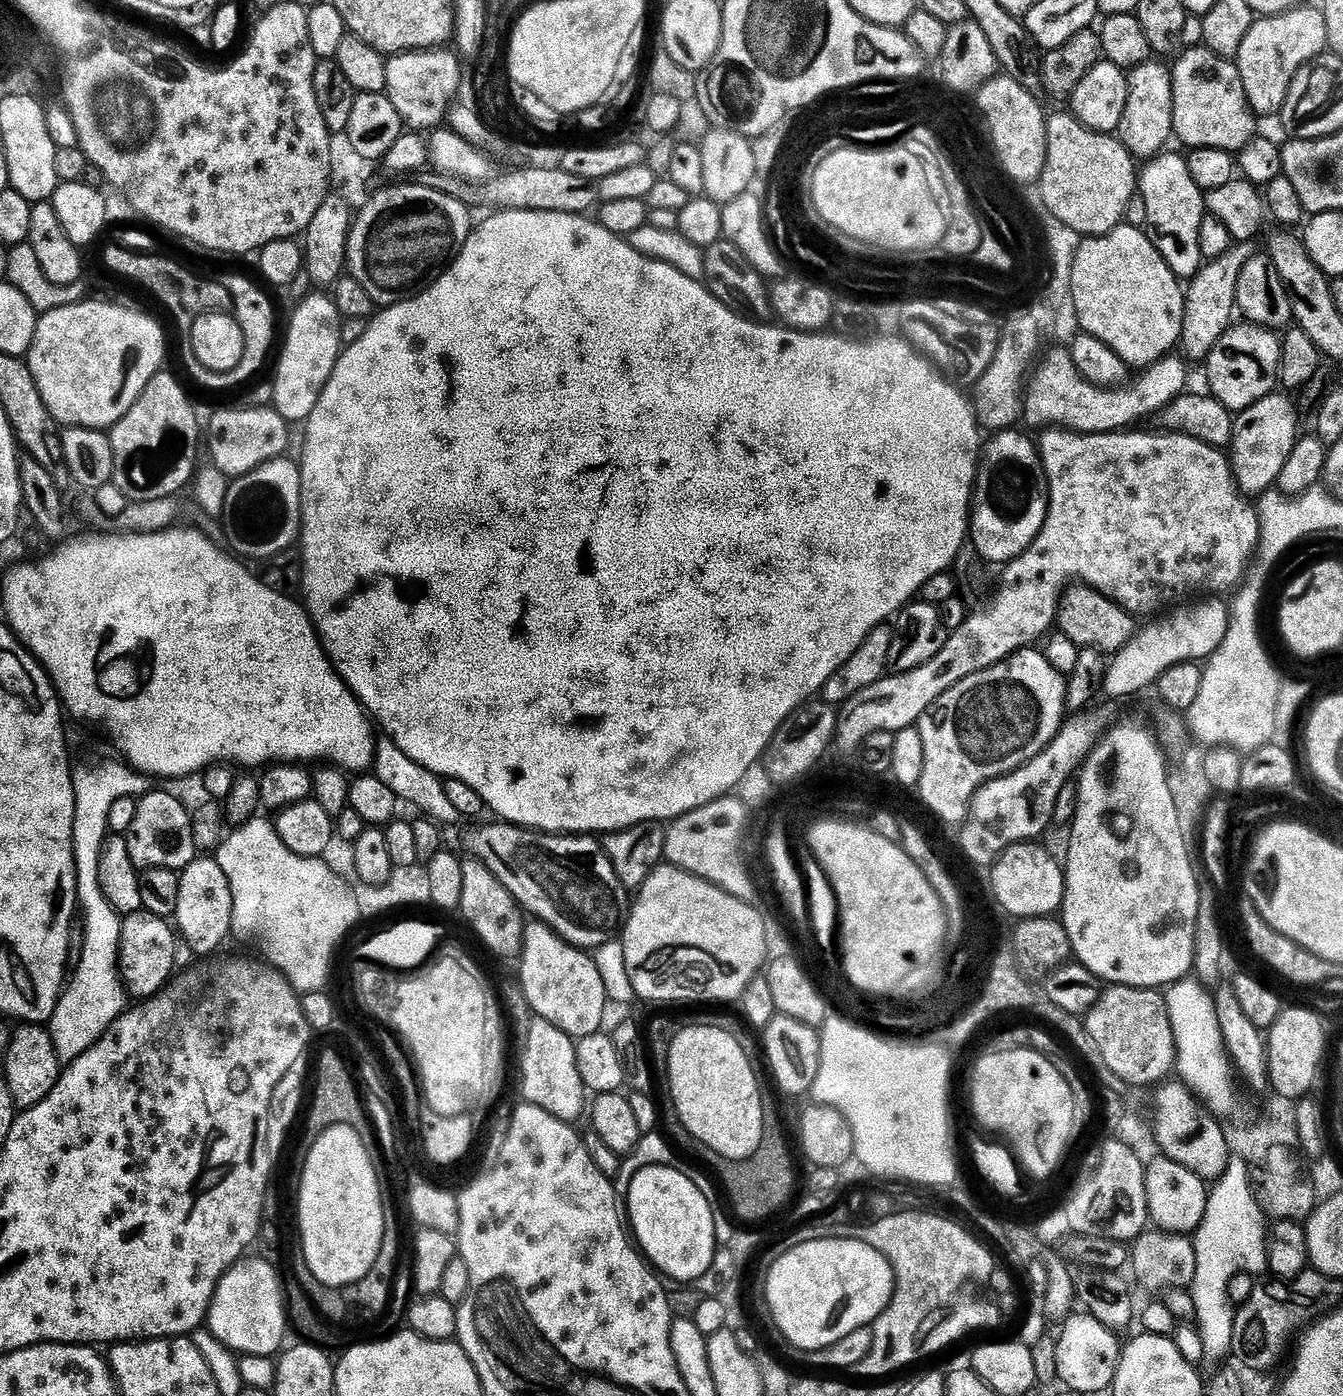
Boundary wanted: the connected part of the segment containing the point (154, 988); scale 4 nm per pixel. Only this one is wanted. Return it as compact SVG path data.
M143 910L123 917L120 926L120 950L118 976L129 997L147 998L155 996L173 977L172 967L176 964L178 936L167 919L156 917Z

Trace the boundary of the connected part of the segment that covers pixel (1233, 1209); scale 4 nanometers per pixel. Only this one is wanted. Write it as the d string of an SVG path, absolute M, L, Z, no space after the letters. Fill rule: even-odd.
M1229 1163L1224 1176L1215 1181L1206 1214L1194 1236L1200 1239L1200 1276L1212 1280L1212 1284L1222 1280L1228 1285L1237 1274L1257 1274L1268 1268L1270 1232L1266 1227L1266 1217L1260 1211L1260 1203L1252 1194L1247 1163Z

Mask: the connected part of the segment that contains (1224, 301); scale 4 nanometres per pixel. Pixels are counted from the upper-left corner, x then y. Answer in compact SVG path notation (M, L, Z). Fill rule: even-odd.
M1248 242L1237 243L1222 258L1207 261L1195 276L1191 277L1184 293L1184 317L1182 318L1182 334L1179 347L1184 348L1183 355L1189 361L1207 361L1210 350L1224 337L1225 332L1233 327L1236 312L1236 287L1238 274L1242 266L1253 255L1253 245Z

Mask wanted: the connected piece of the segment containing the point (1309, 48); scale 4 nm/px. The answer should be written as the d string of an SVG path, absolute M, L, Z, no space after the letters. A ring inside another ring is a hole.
M1301 6L1293 12L1257 19L1250 26L1250 34L1246 34L1246 42L1242 42L1242 50L1234 58L1253 113L1260 118L1279 113L1296 77L1327 48L1326 22L1319 7Z

